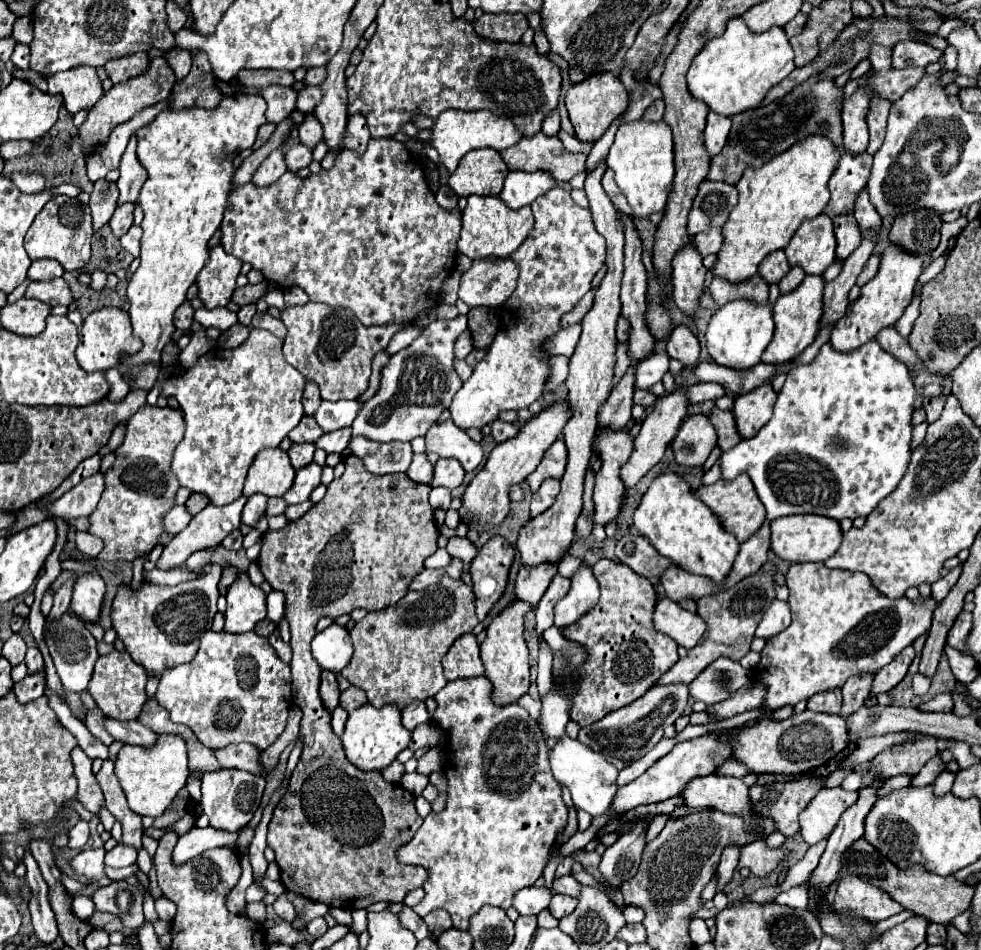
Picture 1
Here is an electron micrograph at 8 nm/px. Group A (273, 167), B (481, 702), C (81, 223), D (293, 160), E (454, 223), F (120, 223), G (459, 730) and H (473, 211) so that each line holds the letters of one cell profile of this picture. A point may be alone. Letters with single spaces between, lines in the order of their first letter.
A
B G
C
D
E
F
H

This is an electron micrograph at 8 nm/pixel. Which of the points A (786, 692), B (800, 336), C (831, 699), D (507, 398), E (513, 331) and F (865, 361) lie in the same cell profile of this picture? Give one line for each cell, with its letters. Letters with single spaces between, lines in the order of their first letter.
A
B
C
D E
F

